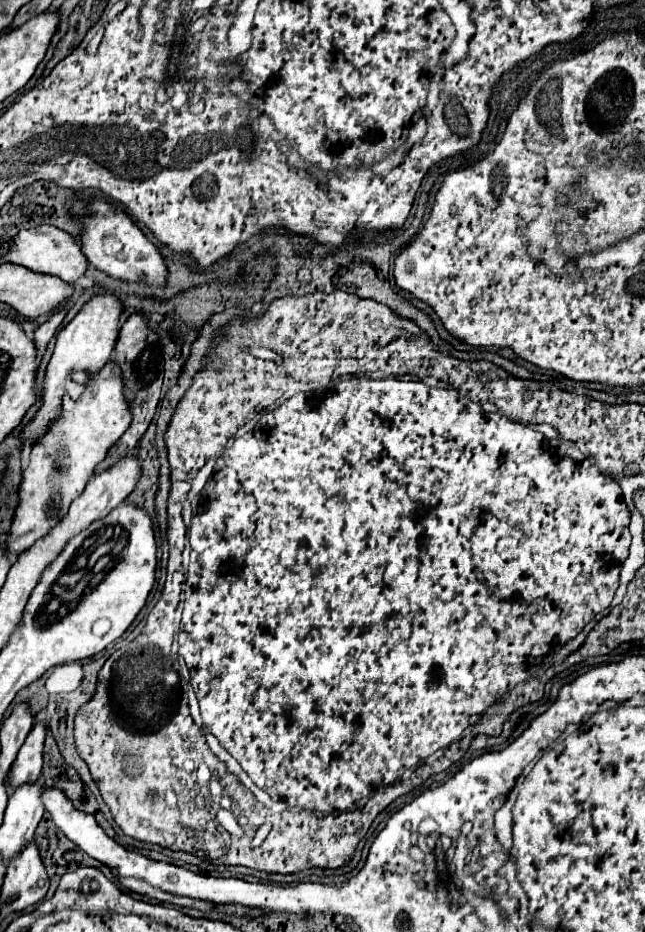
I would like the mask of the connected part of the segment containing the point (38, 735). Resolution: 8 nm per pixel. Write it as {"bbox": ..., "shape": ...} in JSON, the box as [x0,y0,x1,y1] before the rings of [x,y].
{"bbox":[9,723,45,791],"shape":[[[35,723],[31,733],[27,735],[23,747],[17,753],[15,763],[11,765],[11,775],[9,775],[9,789],[15,791],[21,785],[35,783],[41,777],[41,767],[43,767],[43,741],[45,741],[45,725]]]}

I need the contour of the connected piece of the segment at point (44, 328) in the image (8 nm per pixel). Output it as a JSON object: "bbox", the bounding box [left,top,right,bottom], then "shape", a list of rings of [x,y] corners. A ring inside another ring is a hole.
{"bbox":[33,311,65,361],"shape":[[[57,311],[57,313],[53,313],[53,315],[51,315],[51,319],[49,319],[47,323],[43,323],[43,325],[35,331],[33,341],[35,341],[35,349],[37,349],[37,361],[39,361],[39,359],[41,359],[41,355],[45,353],[47,343],[51,341],[51,337],[57,333],[57,329],[59,329],[59,325],[61,325],[61,321],[63,321],[63,317],[65,317],[65,311]]]}

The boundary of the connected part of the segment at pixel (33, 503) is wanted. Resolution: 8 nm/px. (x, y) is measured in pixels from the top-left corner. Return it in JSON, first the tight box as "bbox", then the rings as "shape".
{"bbox":[7,363,131,553],"shape":[[[107,363],[93,379],[87,373],[75,373],[75,381],[87,383],[83,397],[63,399],[63,417],[53,423],[49,433],[31,449],[29,463],[23,471],[19,485],[19,505],[15,511],[11,537],[7,541],[9,551],[21,553],[29,549],[39,537],[43,537],[59,517],[67,513],[71,501],[85,489],[93,477],[95,465],[107,455],[107,449],[125,433],[131,423],[131,413],[123,397],[121,369],[115,363]]]}

